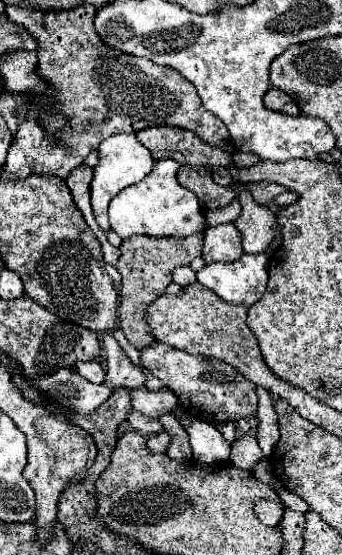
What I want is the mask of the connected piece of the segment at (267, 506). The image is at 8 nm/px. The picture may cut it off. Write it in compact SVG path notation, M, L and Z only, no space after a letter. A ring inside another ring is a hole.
M262 500L256 504L256 516L260 518L260 522L264 522L266 526L278 526L284 514L284 506L282 502L274 502L274 500Z

